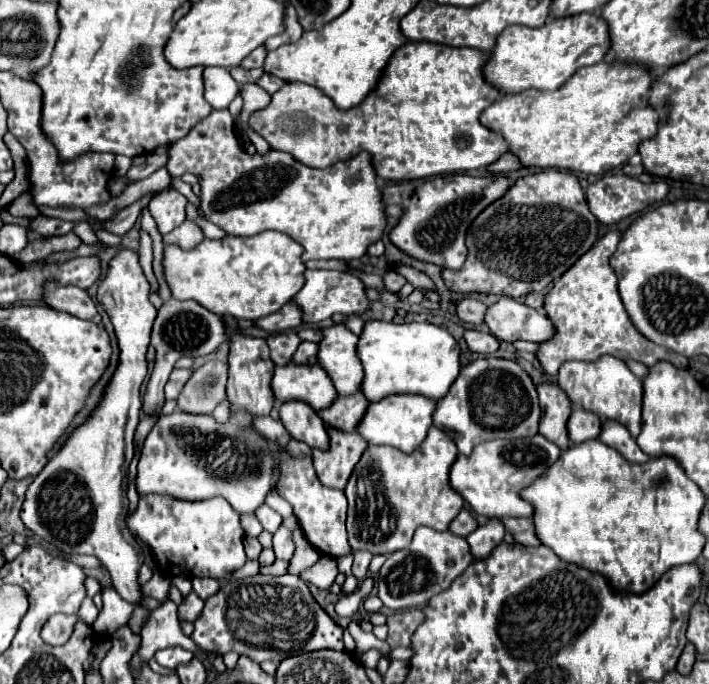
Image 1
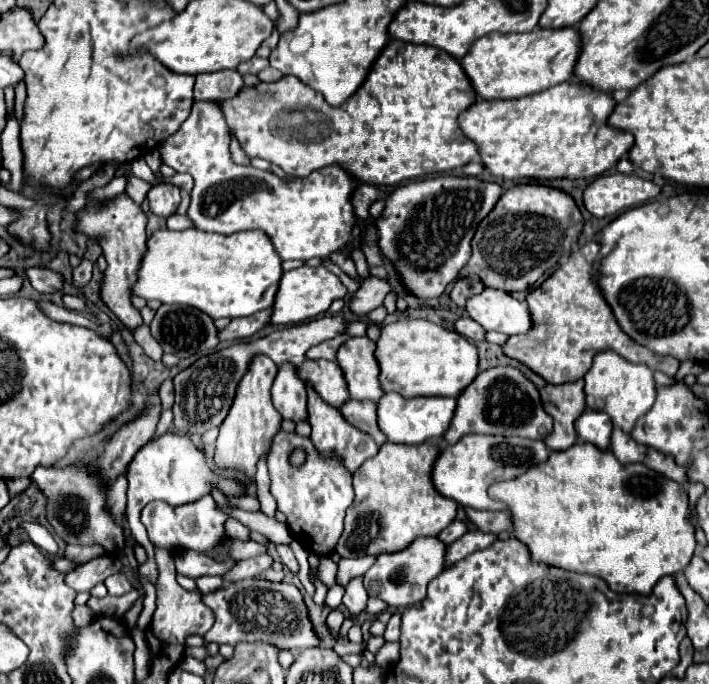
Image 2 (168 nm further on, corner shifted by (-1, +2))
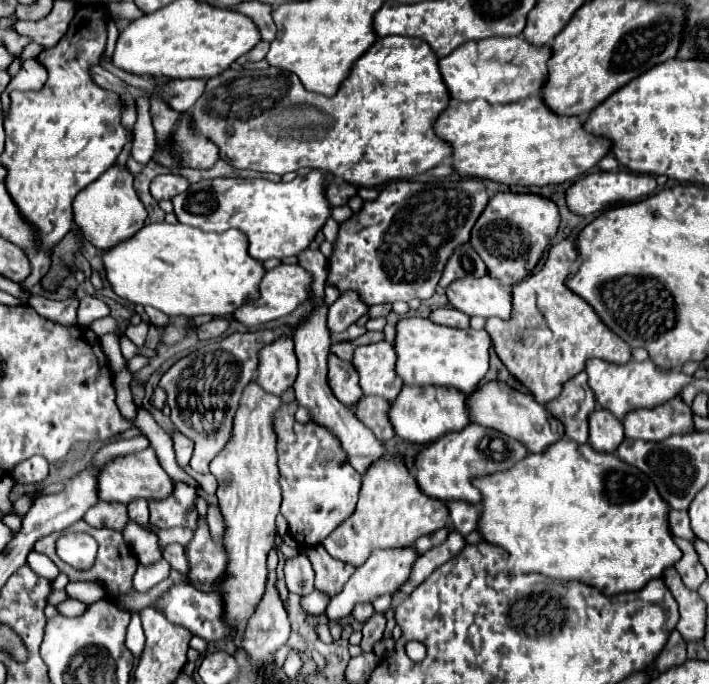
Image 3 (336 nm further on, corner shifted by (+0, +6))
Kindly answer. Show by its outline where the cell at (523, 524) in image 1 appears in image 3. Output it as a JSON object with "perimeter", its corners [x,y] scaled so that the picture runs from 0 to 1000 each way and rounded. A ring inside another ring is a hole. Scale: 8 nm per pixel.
{"perimeter":[[[630,734],[636,763],[645,778],[661,781],[673,772],[673,757],[676,757],[676,743],[661,734]]]}

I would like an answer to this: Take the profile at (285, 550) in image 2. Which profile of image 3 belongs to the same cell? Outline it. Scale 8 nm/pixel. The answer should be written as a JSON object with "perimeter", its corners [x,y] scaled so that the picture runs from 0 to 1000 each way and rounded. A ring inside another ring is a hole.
{"perimeter":[[[433,813],[408,816],[402,825],[402,848],[408,865],[416,865],[422,871],[439,868],[441,860],[441,830]]]}

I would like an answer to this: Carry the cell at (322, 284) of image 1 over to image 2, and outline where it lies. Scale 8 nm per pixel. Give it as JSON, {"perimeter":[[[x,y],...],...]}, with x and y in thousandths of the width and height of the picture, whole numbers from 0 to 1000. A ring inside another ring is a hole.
{"perimeter":[[[426,389],[417,395],[401,398],[401,404],[395,409],[392,430],[389,430],[384,474],[423,474],[429,468],[446,465],[449,459],[460,456],[471,439],[480,439],[488,430],[491,430],[491,424],[480,412],[480,406],[457,389],[449,389],[449,392]]]}

